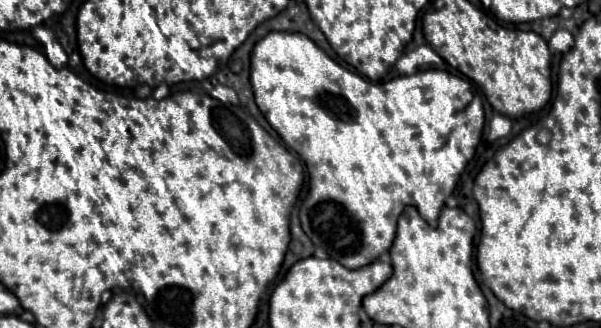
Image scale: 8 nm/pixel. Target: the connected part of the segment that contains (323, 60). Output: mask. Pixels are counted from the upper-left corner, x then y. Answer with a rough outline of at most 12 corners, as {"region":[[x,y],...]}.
{"region":[[305,34],[251,54],[309,170],[299,218],[349,270],[407,206],[437,226],[475,154],[475,84],[367,82]]}

